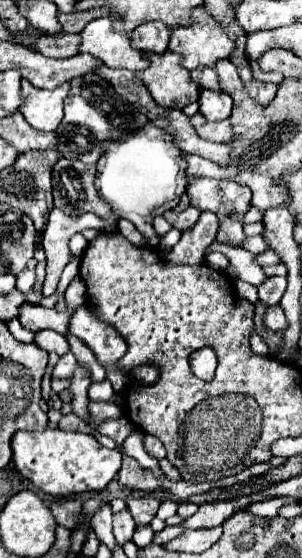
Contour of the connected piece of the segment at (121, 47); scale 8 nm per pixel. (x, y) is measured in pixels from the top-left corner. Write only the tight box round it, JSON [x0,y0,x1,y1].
[80,17,148,71]

